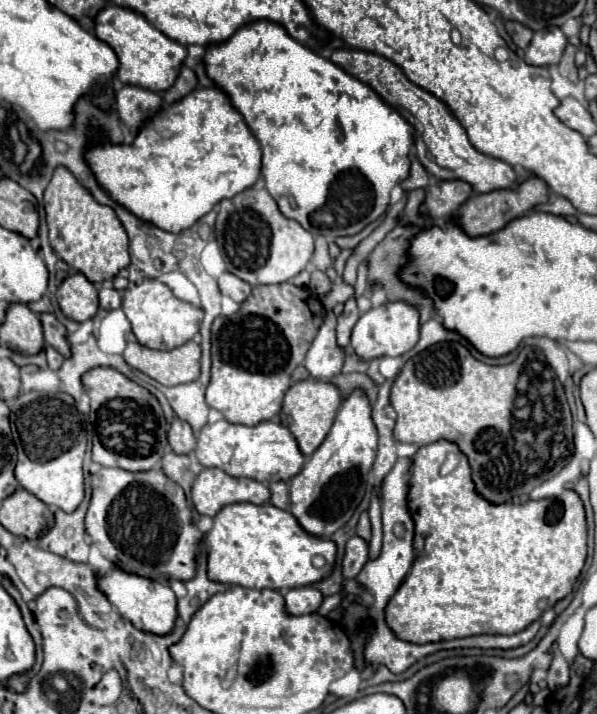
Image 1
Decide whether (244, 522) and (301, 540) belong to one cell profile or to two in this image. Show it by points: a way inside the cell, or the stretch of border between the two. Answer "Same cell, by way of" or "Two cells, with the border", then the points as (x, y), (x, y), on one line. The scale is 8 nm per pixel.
Same cell, by way of (240, 524), (245, 530), (283, 540)

